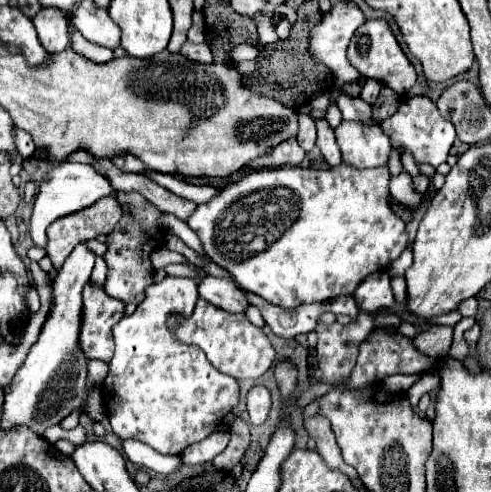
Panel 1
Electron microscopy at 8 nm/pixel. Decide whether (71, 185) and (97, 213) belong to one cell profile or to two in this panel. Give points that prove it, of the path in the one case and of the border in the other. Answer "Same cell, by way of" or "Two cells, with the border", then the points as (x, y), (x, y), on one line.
Two cells, with the border (46, 249), (46, 230), (47, 227), (51, 226), (51, 223), (67, 215), (78, 213), (103, 197), (116, 197)

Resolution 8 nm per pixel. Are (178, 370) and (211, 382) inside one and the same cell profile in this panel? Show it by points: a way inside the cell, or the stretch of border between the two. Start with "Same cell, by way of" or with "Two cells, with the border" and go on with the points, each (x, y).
Same cell, by way of (187, 384)

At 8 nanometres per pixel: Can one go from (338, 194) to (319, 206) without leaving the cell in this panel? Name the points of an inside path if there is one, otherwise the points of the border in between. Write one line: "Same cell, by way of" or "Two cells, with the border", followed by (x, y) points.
Same cell, by way of (328, 195)

